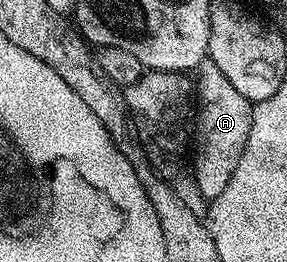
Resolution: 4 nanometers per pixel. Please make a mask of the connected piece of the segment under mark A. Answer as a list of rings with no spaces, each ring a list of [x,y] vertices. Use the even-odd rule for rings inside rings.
[[[205,58],[200,62],[198,74],[195,76],[194,87],[198,92],[198,115],[200,111],[200,120],[194,123],[194,155],[196,151],[196,160],[191,160],[190,167],[194,172],[194,178],[198,189],[208,200],[218,197],[226,185],[230,185],[230,177],[246,149],[246,141],[250,137],[252,128],[252,112],[254,104],[234,85],[230,85],[230,80],[214,65],[214,61]]]

